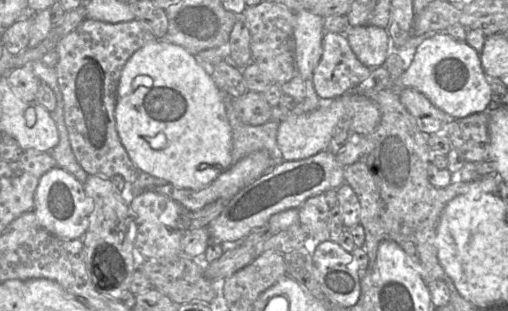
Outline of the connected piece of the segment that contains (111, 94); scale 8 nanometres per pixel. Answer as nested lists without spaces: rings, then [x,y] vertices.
[[[85,19],[57,45],[59,60],[54,67],[63,98],[65,125],[73,154],[88,175],[111,178],[121,175],[134,182],[140,170],[130,159],[116,128],[115,108],[123,67],[142,46],[157,41],[151,28],[139,20],[106,23]]]

